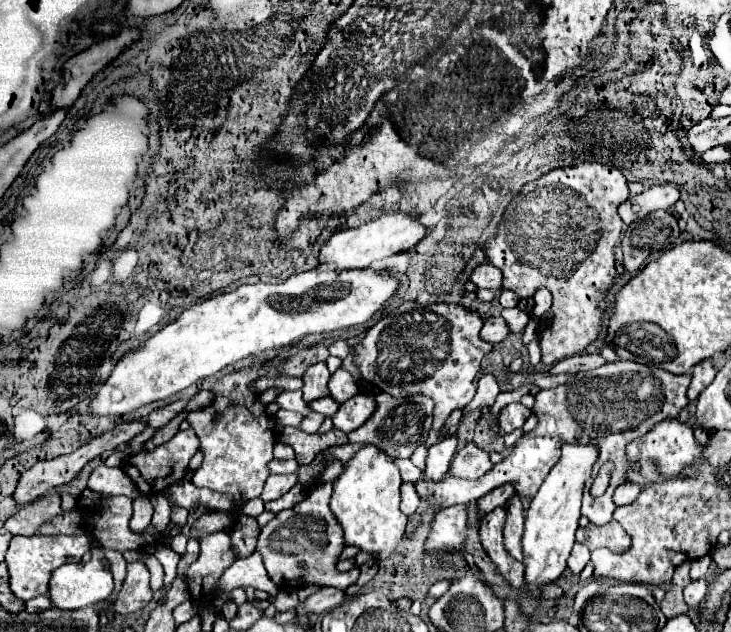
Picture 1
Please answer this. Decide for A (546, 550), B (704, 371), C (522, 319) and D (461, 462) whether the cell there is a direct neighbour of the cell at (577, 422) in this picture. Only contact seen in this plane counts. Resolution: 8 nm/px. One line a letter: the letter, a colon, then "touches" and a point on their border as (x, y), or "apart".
A: touches (559, 458)
B: touches (688, 387)
C: apart
D: touches (467, 478)

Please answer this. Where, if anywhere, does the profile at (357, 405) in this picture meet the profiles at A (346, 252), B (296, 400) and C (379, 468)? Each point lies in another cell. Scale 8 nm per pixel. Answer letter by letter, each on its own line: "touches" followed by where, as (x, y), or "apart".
A: apart
B: apart
C: apart

